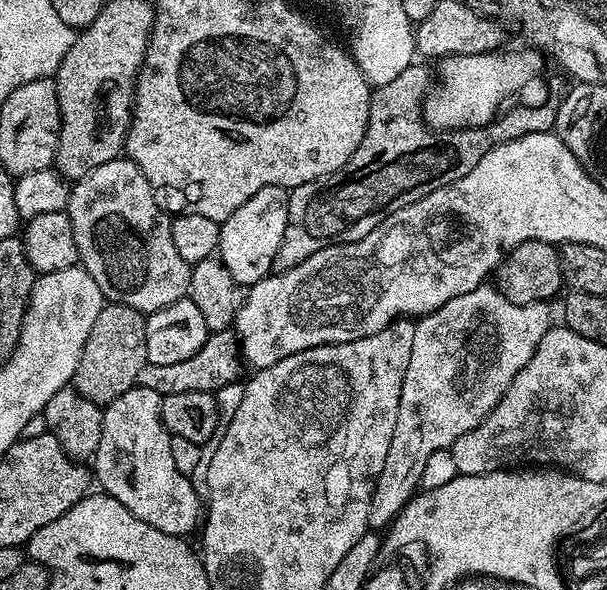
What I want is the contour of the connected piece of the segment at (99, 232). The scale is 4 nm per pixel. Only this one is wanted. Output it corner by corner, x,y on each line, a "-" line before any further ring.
129,158
105,161
84,179
70,188
67,197
67,216
73,225
73,238
77,240
79,263
97,281
104,300
129,305
133,309
150,313
187,295
192,264
181,261
173,245
172,216
161,206
153,188
143,179
141,169

